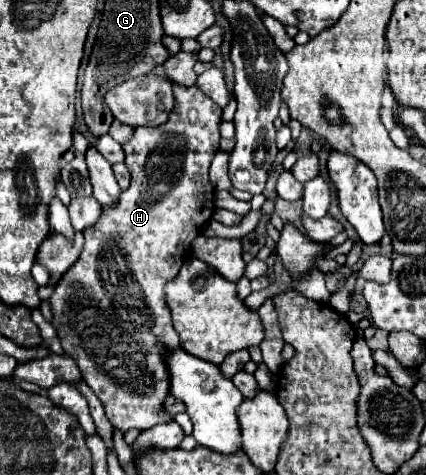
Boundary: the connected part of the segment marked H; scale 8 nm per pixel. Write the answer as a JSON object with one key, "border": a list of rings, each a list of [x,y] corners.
{"border":[[[173,84],[173,96],[175,106],[171,116],[177,116],[175,124],[165,122],[161,126],[137,128],[135,136],[123,144],[131,184],[119,194],[113,206],[103,206],[95,226],[85,230],[85,246],[77,262],[63,274],[49,298],[53,326],[61,338],[65,354],[75,358],[83,380],[101,400],[105,416],[123,432],[129,428],[147,430],[159,422],[171,420],[171,416],[163,414],[163,400],[169,394],[169,374],[155,348],[155,338],[161,338],[173,348],[181,348],[181,342],[171,324],[171,310],[165,302],[165,284],[177,278],[183,262],[191,254],[191,242],[215,212],[215,188],[209,182],[209,164],[219,150],[223,110],[197,86]]]}

